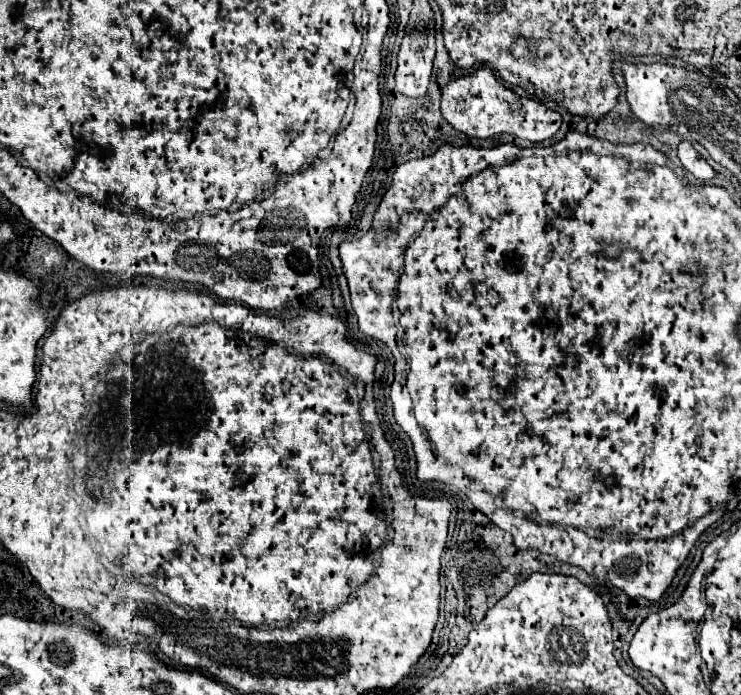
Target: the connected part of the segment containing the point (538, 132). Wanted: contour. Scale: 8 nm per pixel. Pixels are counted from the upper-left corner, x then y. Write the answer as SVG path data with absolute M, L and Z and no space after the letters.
M479 68L469 76L461 76L443 88L441 96L443 118L459 132L471 138L491 138L495 134L515 134L529 142L543 142L557 134L561 128L561 114L545 108L543 104L521 98L497 82L489 68Z

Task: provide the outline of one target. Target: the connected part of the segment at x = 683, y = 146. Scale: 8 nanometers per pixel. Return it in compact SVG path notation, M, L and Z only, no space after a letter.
M689 142L679 144L679 160L699 180L711 180L715 176L715 170L709 166L709 162Z

